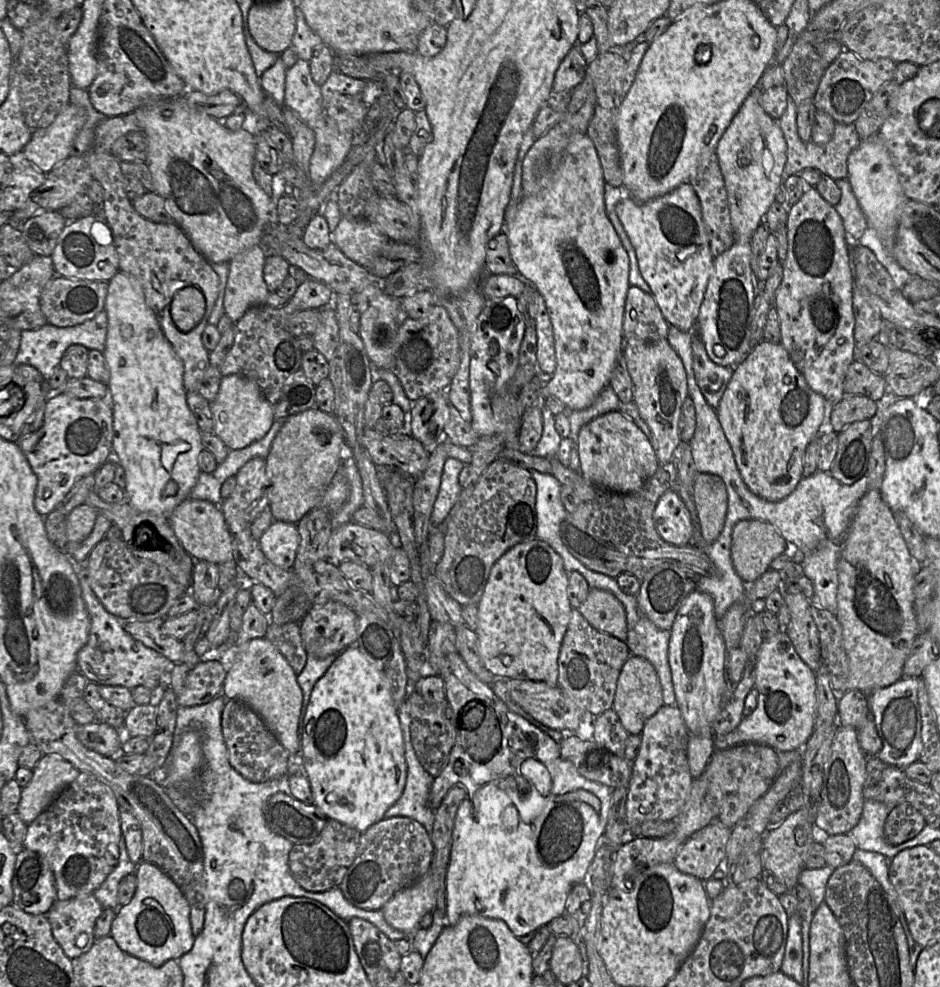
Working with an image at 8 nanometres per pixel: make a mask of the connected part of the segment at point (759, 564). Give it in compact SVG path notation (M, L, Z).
M741 520L732 531L731 559L743 582L753 582L770 569L773 559L786 552L788 543L770 523Z

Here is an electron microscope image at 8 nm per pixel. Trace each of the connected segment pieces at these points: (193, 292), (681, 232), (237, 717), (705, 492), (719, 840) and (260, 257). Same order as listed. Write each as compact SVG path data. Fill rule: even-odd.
M185 287L176 292L170 304L170 316L182 332L189 332L201 321L205 313L205 299L196 287Z
M690 183L644 203L625 195L615 212L635 250L639 271L670 326L692 332L713 269L699 198Z
M227 700L221 715L221 726L229 761L245 779L261 783L289 774L290 753L277 740L264 720L245 702Z
M698 473L693 483L693 501L697 511L700 535L705 545L719 535L726 510L727 490L724 481L717 475Z
M715 820L697 830L680 847L673 864L702 881L712 878L726 856L731 829Z
M260 244L234 256L229 262L229 272L224 294L224 314L236 323L246 311L257 305L265 305L268 289L263 279L266 254Z

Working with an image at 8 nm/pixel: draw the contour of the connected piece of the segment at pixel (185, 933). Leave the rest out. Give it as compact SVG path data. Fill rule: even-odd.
M141 861L135 870L137 887L132 899L120 905L111 925L110 936L125 953L148 962L154 967L163 965L168 960L179 960L189 952L194 944L190 922L190 906L179 887L173 880L154 864Z

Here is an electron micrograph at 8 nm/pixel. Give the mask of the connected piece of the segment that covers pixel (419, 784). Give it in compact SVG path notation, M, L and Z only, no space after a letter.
M407 701L399 705L398 715L403 730L405 759L407 764L407 780L401 797L386 811L384 818L410 817L422 824L431 836L435 821L435 811L429 807L428 799L434 777L430 775L419 762L411 740L411 716Z

